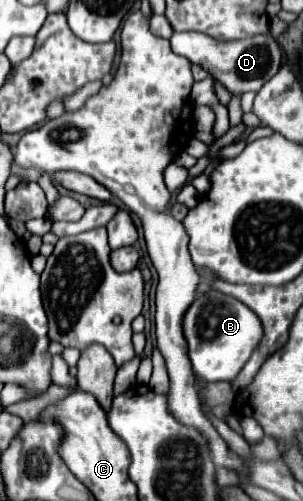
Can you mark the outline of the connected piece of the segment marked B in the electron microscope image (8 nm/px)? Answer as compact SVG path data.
M209 291L195 299L185 313L183 331L189 343L193 373L203 381L231 381L235 373L241 371L243 363L247 363L263 335L259 317L249 311L247 305L219 291Z

